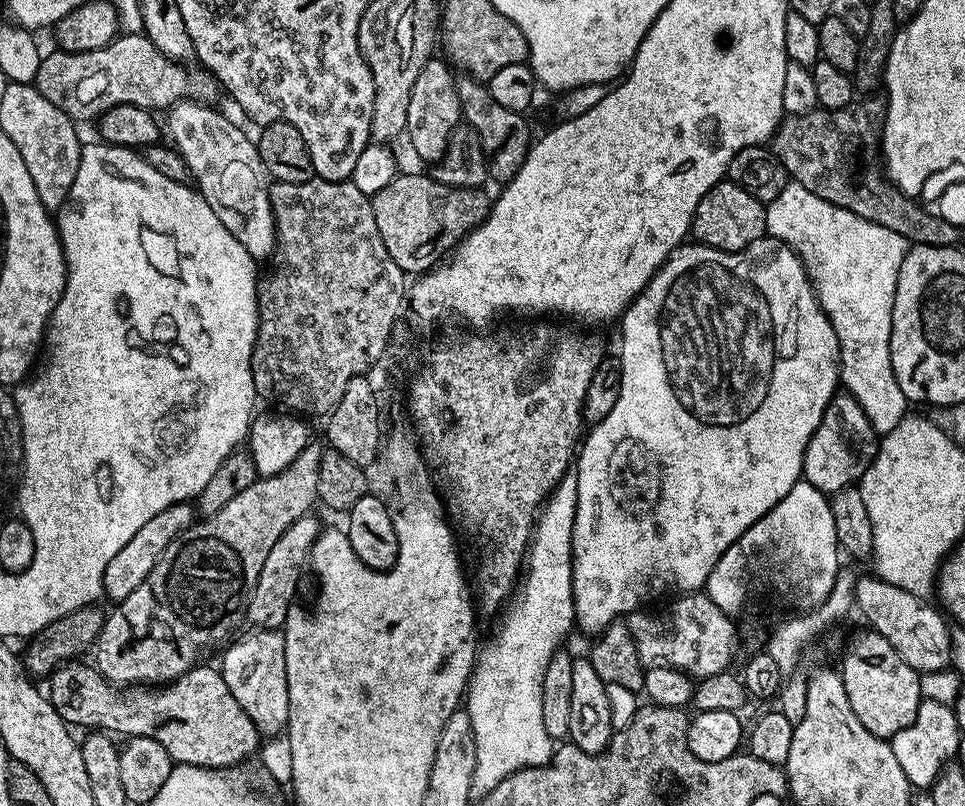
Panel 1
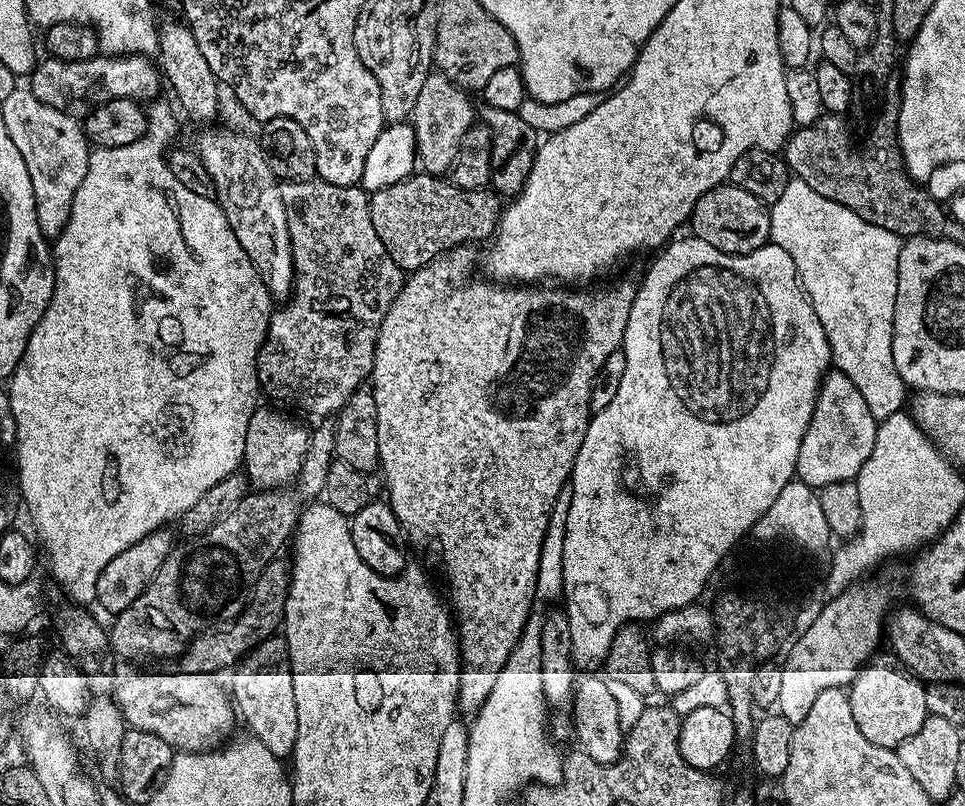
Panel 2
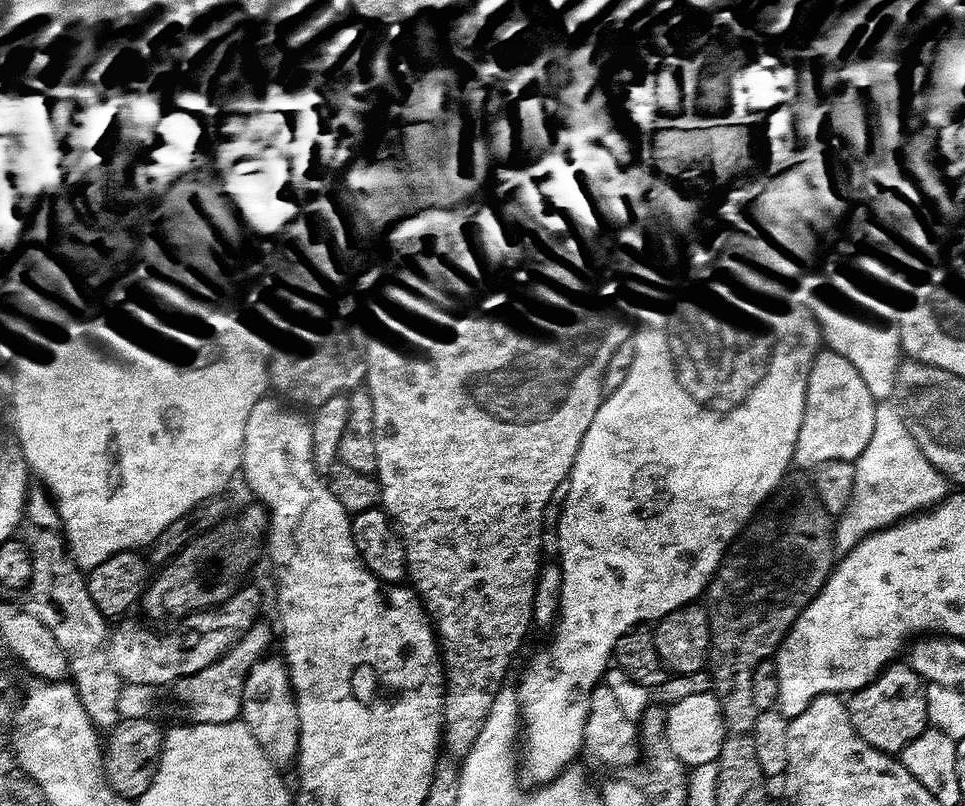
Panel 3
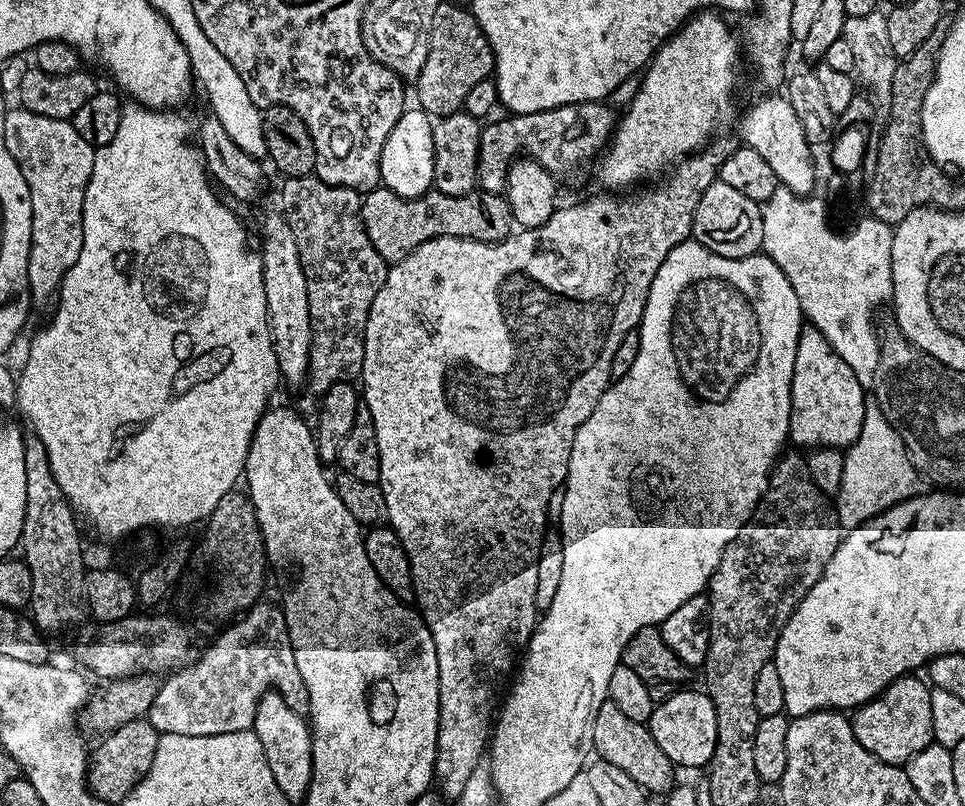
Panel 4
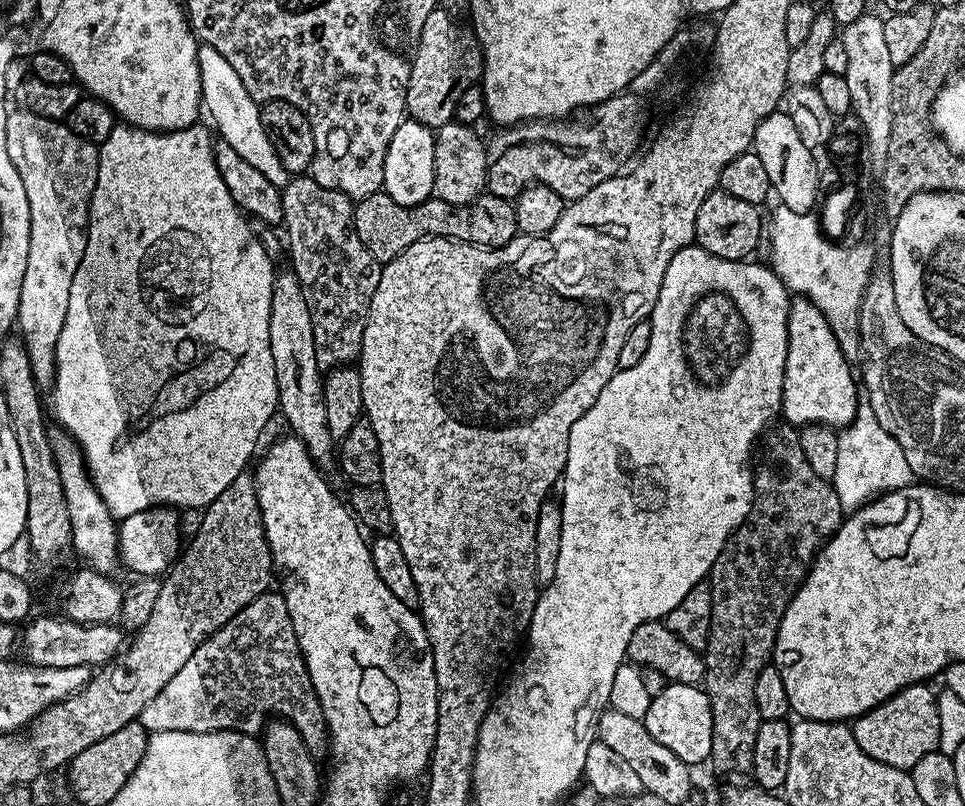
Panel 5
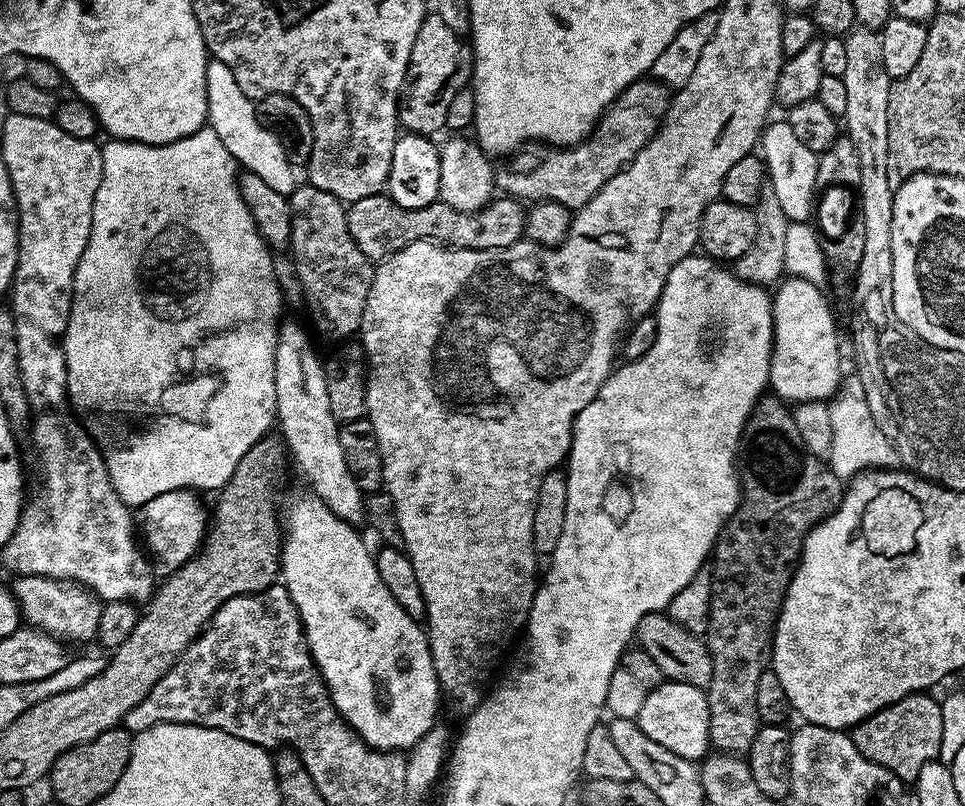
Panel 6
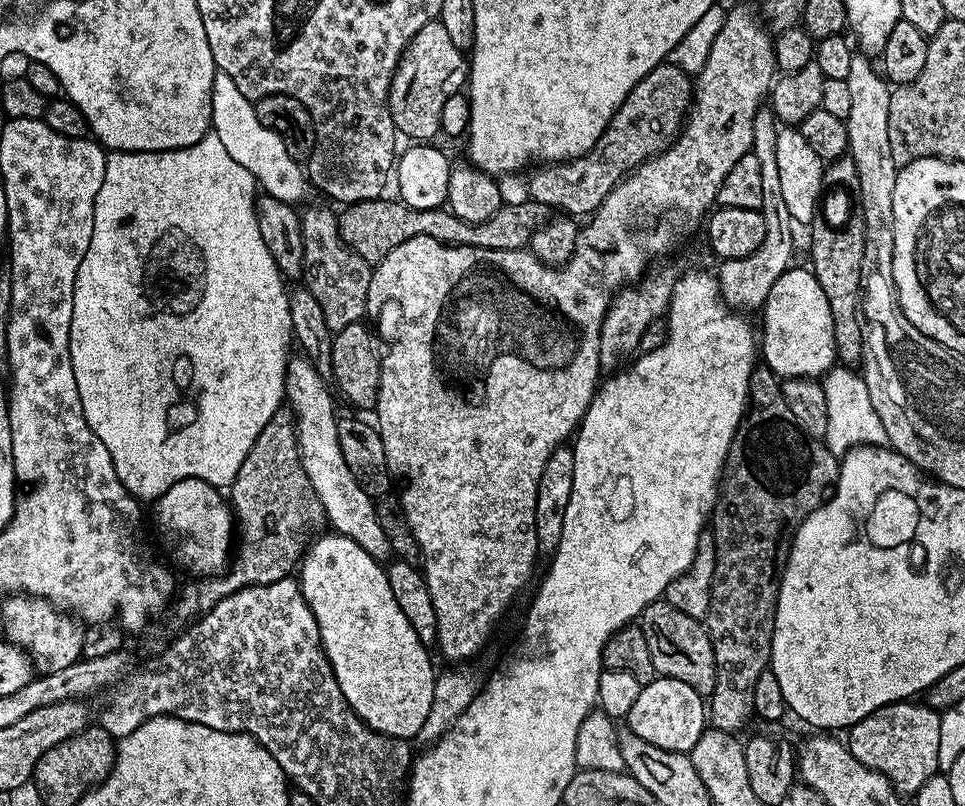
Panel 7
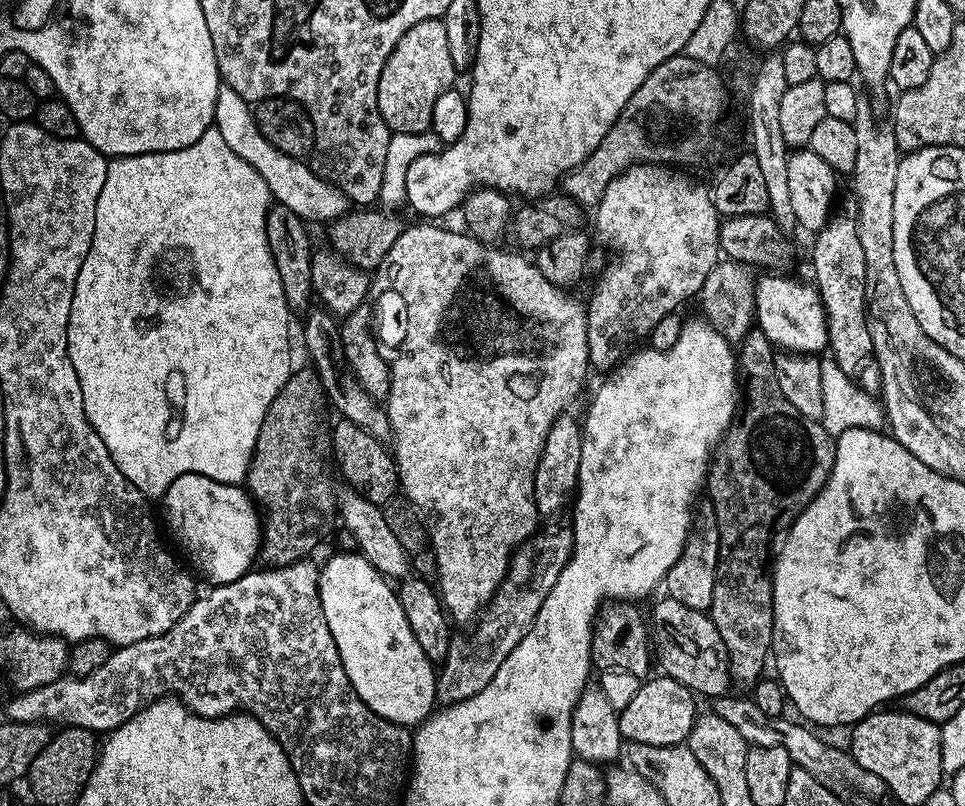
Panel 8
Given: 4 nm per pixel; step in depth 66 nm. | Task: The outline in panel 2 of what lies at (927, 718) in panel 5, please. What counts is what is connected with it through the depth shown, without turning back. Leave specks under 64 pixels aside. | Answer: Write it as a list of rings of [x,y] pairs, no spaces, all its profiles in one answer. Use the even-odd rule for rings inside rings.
[[[887,655],[873,656],[871,661],[861,668],[847,689],[847,693],[850,714],[854,714],[854,722],[858,726],[858,730],[862,730],[862,734],[870,742],[874,742],[874,746],[895,750],[900,747],[902,742],[906,742],[906,738],[910,738],[913,734],[918,734],[918,730],[922,730],[922,722],[926,722],[929,714],[926,710],[926,687],[920,677],[912,675],[903,664],[897,661],[895,655]]]

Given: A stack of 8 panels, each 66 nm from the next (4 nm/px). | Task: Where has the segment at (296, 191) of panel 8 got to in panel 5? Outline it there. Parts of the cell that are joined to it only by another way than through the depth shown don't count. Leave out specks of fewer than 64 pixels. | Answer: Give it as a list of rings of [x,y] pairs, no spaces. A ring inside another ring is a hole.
[[[200,44],[198,50],[198,70],[200,71],[200,81],[202,82],[202,104],[212,115],[212,120],[216,123],[215,131],[219,139],[225,140],[254,170],[259,170],[268,181],[274,182],[274,186],[283,190],[289,182],[290,173],[284,169],[266,130],[262,126],[260,117],[260,105],[254,98],[250,98],[250,90],[242,86],[242,78],[238,78],[238,73],[234,71],[234,66],[214,50],[214,46]]]

